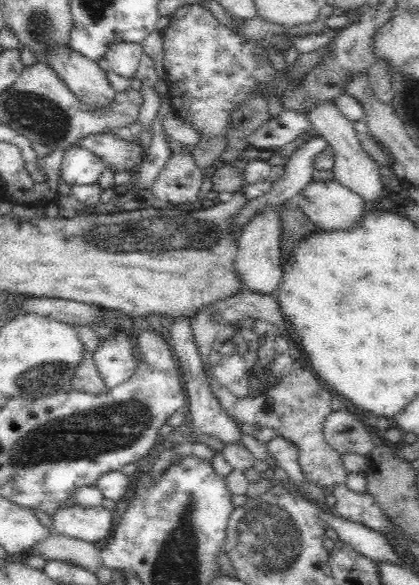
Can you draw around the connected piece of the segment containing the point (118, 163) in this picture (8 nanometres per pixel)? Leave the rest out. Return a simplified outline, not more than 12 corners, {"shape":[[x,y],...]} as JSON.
{"shape":[[92,134],[74,144],[114,172],[130,171],[146,156],[133,140]]}

